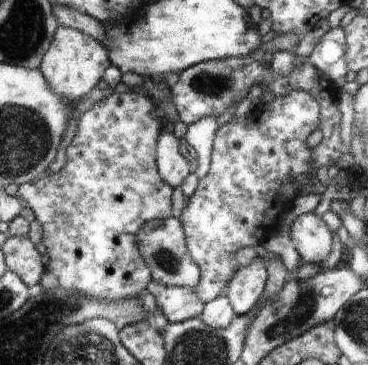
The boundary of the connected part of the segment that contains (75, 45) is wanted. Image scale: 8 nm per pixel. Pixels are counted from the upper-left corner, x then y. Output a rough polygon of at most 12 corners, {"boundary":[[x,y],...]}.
{"boundary":[[59,25],[39,70],[76,103],[108,65],[101,42]]}

